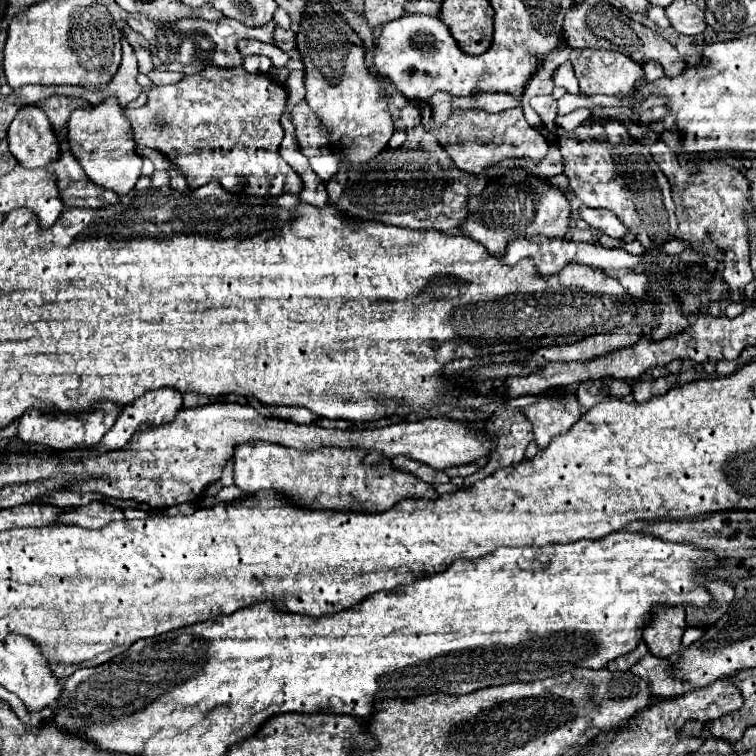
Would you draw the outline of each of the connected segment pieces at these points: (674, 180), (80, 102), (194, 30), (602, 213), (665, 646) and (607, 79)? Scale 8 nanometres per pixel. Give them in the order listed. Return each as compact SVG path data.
M663 141L651 147L653 159L659 163L661 171L669 179L675 213L679 221L677 239L689 243L697 253L709 253L723 259L725 271L723 279L731 287L731 301L743 295L745 285L753 281L753 271L749 267L749 229L747 229L747 205L751 203L751 185L745 175L719 161L683 161L679 163L673 155L667 157L667 147Z
M53 95L53 97L47 97L47 99L41 99L37 103L49 117L51 125L55 129L67 125L69 121L69 115L79 109L79 107L89 107L89 103L85 99L79 99L79 97L59 97L59 95Z
M129 15L127 25L147 37L151 43L153 63L155 69L161 71L181 71L185 75L203 71L205 67L239 67L243 63L243 57L237 51L239 39L259 39L267 41L271 37L271 23L261 29L245 27L239 21L233 19L221 19L221 21L205 21L205 19L179 19L169 23L157 23L143 15Z
M581 205L579 207L579 215L581 219L585 219L591 227L603 231L605 235L609 237L615 237L615 239L621 239L627 229L625 225L617 219L617 215L613 211L607 211L607 209L589 209L587 205Z
M655 607L655 617L643 629L643 641L655 657L669 657L681 651L681 637L685 631L683 607Z
M571 49L569 61L575 69L575 77L579 81L581 93L585 95L621 95L627 97L633 93L635 81L643 77L643 69L631 57L617 51L603 49Z

